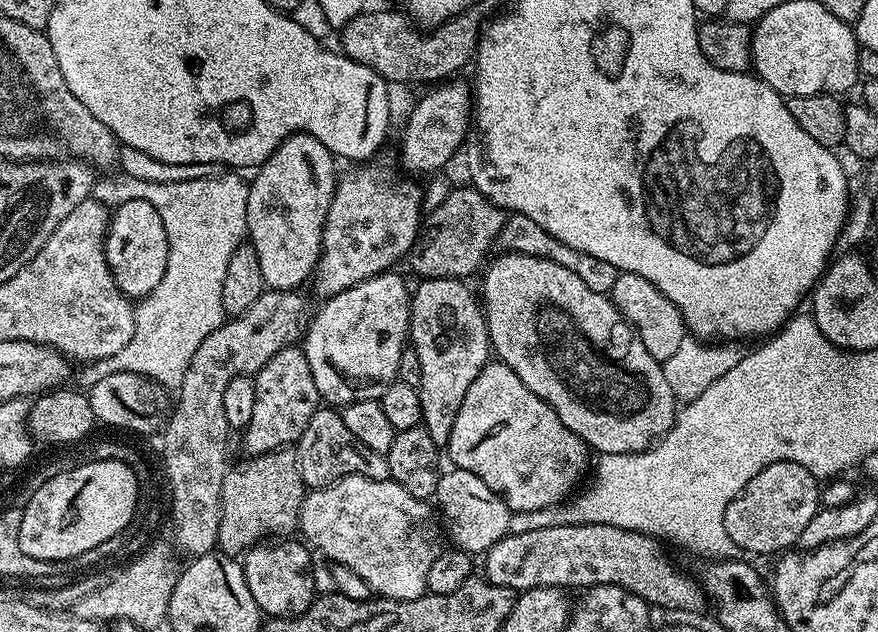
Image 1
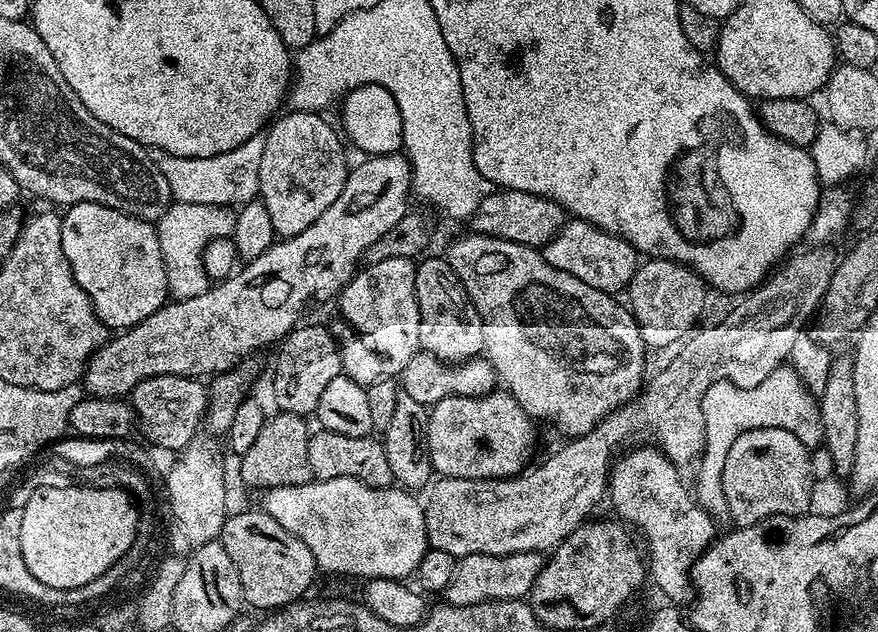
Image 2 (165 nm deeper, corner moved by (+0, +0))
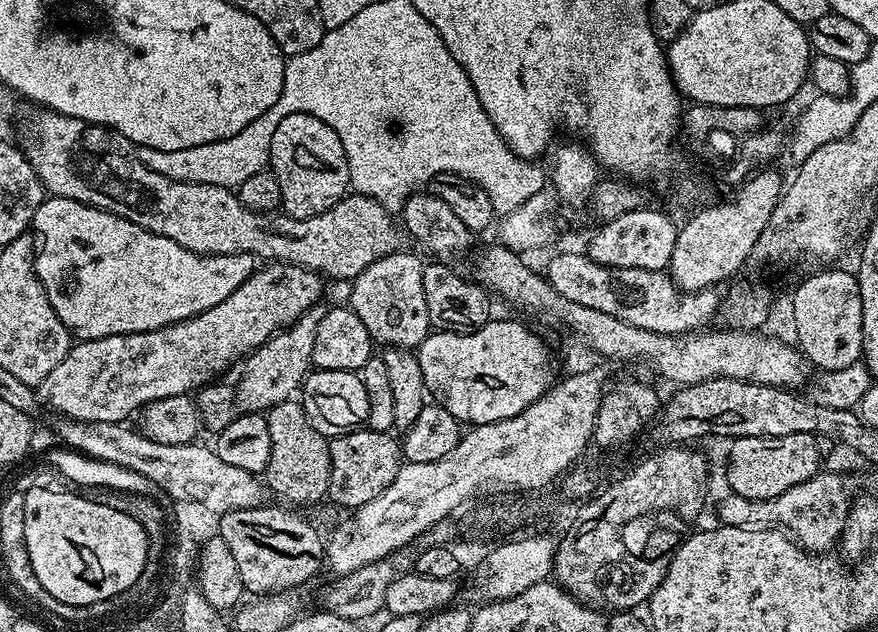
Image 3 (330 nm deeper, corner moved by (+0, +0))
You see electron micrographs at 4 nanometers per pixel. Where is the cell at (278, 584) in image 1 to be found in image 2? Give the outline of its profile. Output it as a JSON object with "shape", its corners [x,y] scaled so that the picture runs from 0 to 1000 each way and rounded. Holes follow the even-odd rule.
{"shape":[[[300,807],[265,809],[255,824],[248,859],[255,866],[257,877],[262,877],[267,902],[271,902],[278,954],[284,964],[318,965],[336,956],[362,910],[353,864],[335,851],[326,832],[317,832],[317,826],[312,826],[312,820],[308,820],[308,813]]]}

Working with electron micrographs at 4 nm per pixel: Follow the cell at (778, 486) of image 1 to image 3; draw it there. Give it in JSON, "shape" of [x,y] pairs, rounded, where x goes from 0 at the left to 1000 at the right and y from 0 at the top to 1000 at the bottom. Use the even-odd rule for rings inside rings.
{"shape":[[[891,687],[868,693],[837,693],[829,725],[827,761],[845,788],[879,791],[884,783],[918,763],[935,745],[936,723],[923,687]]]}

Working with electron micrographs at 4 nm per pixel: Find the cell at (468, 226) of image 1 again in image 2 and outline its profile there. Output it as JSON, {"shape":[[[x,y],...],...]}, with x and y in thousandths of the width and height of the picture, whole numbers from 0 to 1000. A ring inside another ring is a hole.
{"shape":[[[576,297],[557,302],[544,332],[535,343],[536,366],[549,373],[562,373],[576,383],[590,383],[601,392],[618,394],[645,353],[642,328],[621,310],[609,310],[595,301]]]}

